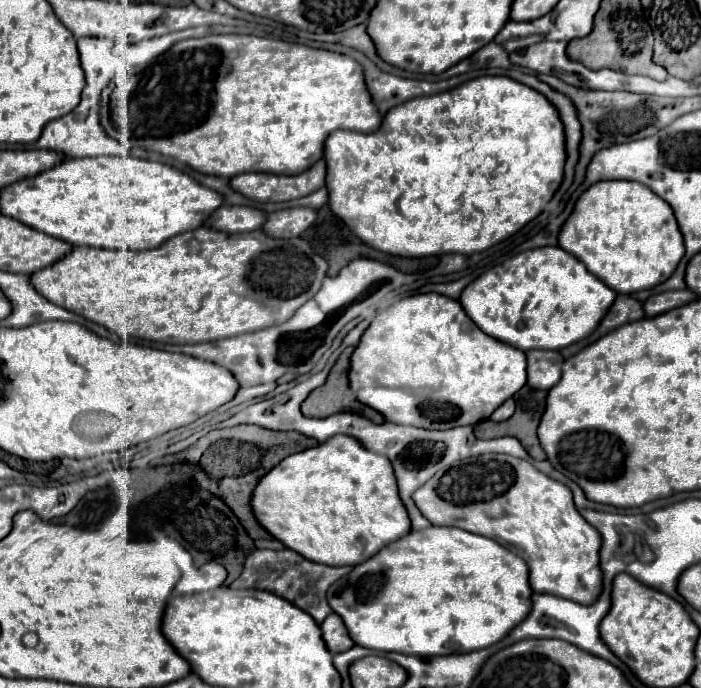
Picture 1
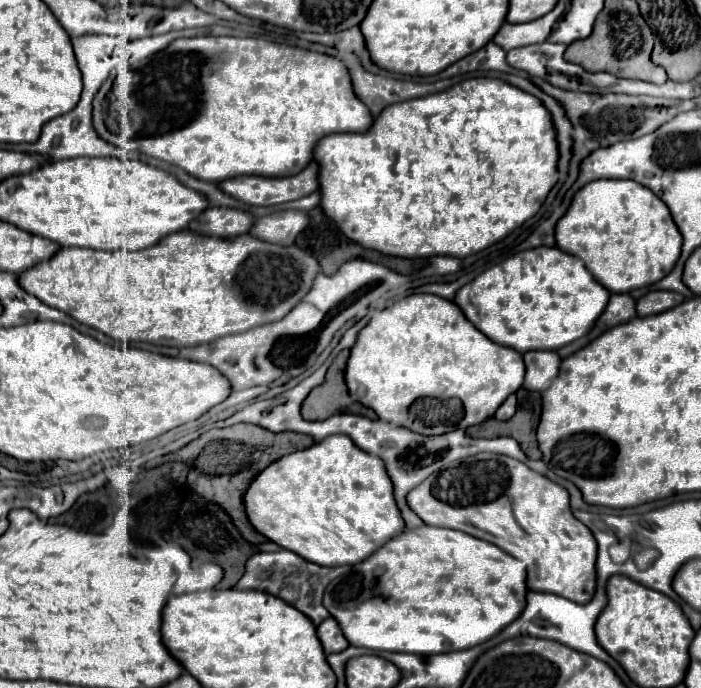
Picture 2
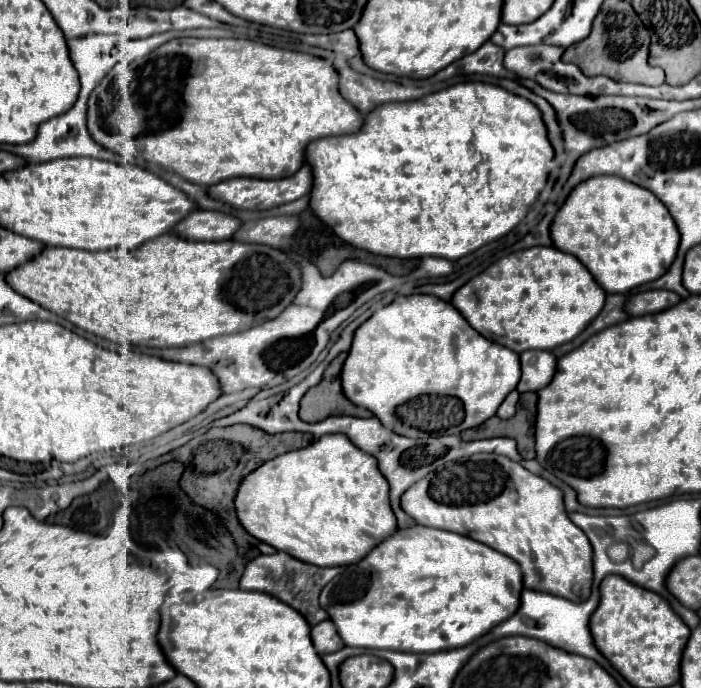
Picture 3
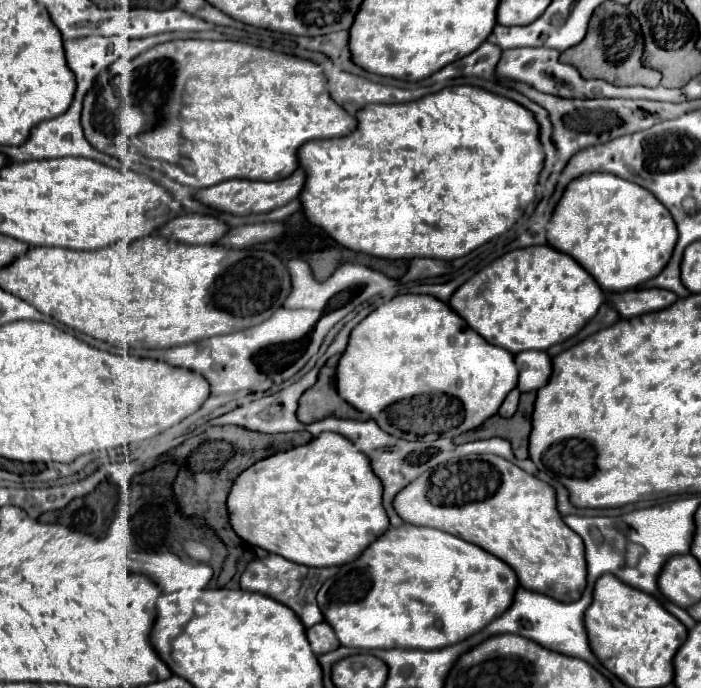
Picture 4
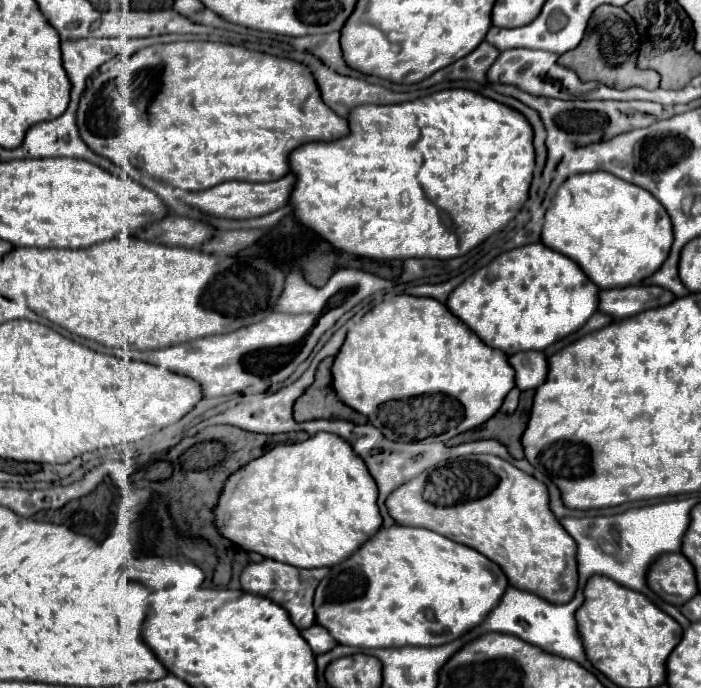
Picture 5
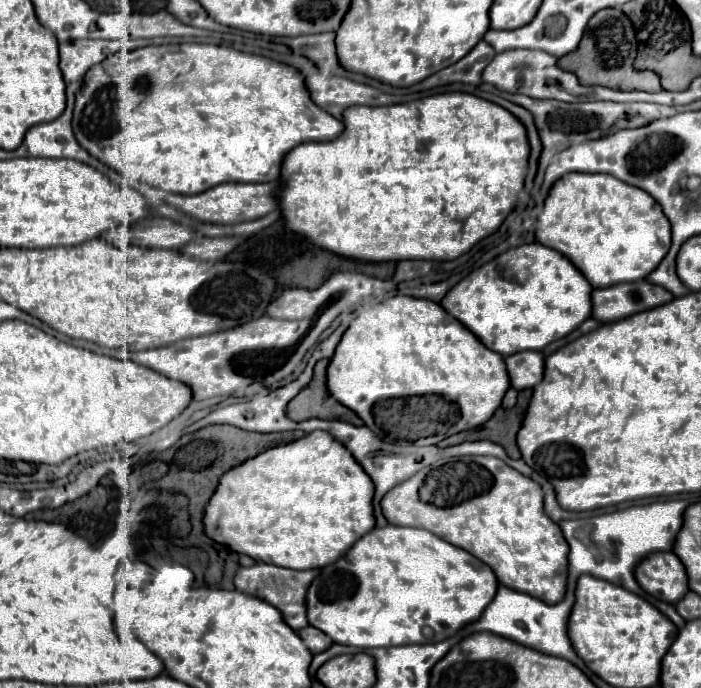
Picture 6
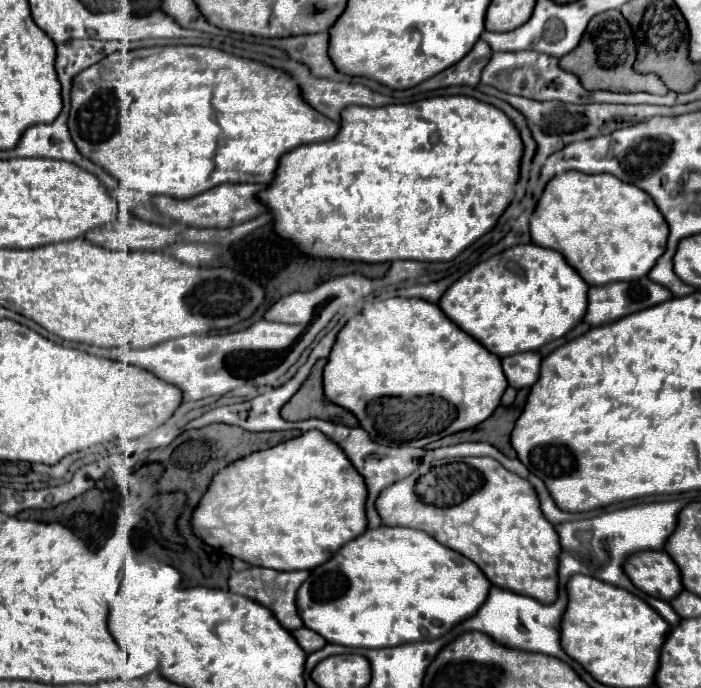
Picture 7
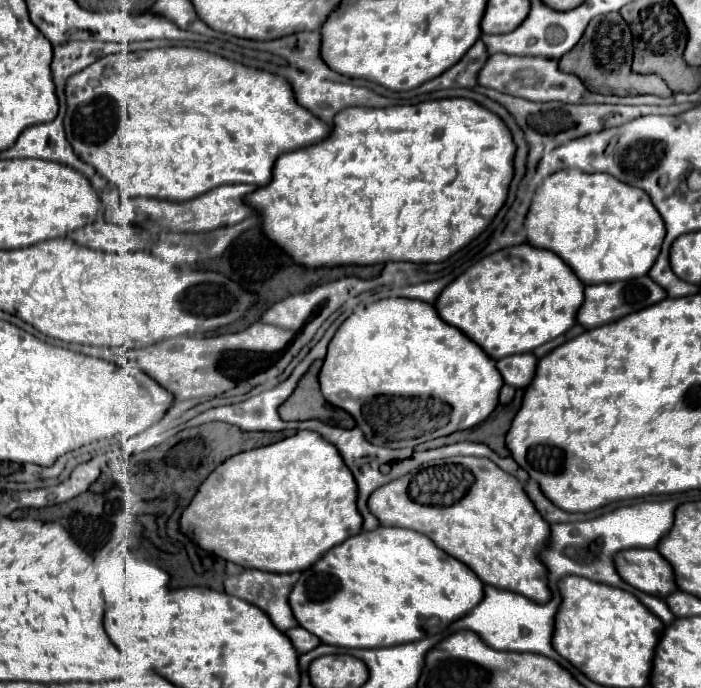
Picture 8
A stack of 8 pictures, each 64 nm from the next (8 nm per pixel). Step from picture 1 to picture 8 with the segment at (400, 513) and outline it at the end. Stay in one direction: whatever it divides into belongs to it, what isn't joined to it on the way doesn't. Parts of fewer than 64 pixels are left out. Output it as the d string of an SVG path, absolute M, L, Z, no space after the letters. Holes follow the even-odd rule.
M300 430L280 442L240 452L224 460L202 482L180 516L180 532L188 538L192 538L194 532L194 544L198 544L200 538L202 550L242 568L278 574L310 568L314 560L320 560L334 544L342 544L346 536L354 536L360 528L362 516L356 508L354 478L338 456L338 450L312 430Z

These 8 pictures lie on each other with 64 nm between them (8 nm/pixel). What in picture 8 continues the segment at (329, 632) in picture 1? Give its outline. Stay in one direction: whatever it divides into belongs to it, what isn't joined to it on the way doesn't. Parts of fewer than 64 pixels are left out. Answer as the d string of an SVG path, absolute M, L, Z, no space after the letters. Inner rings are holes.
M300 626L298 628L290 628L290 632L286 632L286 636L290 638L290 642L296 648L296 652L300 650L300 654L304 654L304 652L308 652L308 650L312 650L312 648L316 648L320 644L320 640L316 636L312 636L310 632L306 632Z

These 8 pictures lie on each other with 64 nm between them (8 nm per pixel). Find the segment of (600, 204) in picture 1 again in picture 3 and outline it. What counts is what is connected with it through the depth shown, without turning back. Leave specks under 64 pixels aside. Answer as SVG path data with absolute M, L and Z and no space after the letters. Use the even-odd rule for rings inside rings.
M592 176L580 186L574 186L550 226L550 236L558 250L578 256L578 260L582 260L594 280L598 280L608 294L624 294L636 286L660 278L674 262L680 244L680 234L668 208L650 190L616 176Z

